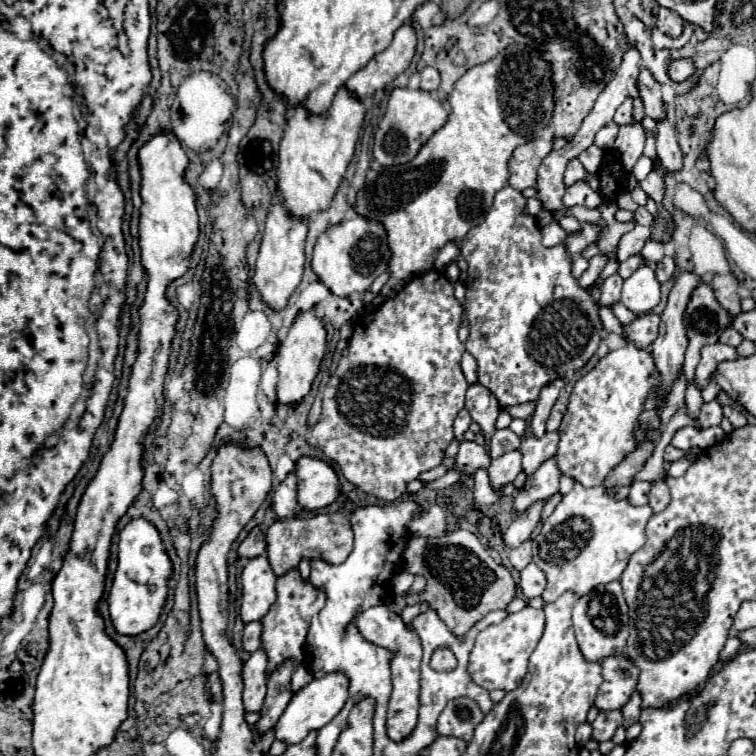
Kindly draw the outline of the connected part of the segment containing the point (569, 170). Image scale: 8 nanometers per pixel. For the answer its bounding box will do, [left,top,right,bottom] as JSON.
[564,159,588,187]

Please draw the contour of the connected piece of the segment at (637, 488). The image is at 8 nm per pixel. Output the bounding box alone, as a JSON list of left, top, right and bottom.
[630,481,650,505]

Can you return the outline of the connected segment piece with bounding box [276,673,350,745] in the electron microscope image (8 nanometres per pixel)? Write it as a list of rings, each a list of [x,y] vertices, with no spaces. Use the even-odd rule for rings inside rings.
[[[328,673],[326,677],[314,679],[312,683],[308,683],[300,691],[296,691],[294,697],[290,699],[286,711],[282,713],[282,717],[276,723],[276,739],[282,739],[288,745],[292,745],[292,743],[302,741],[310,731],[318,731],[324,725],[328,725],[340,713],[342,705],[346,703],[348,689],[350,689],[350,681],[346,681],[344,673]]]

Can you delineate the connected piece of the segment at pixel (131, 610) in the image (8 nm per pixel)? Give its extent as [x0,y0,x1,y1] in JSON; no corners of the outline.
[110,519,172,635]

